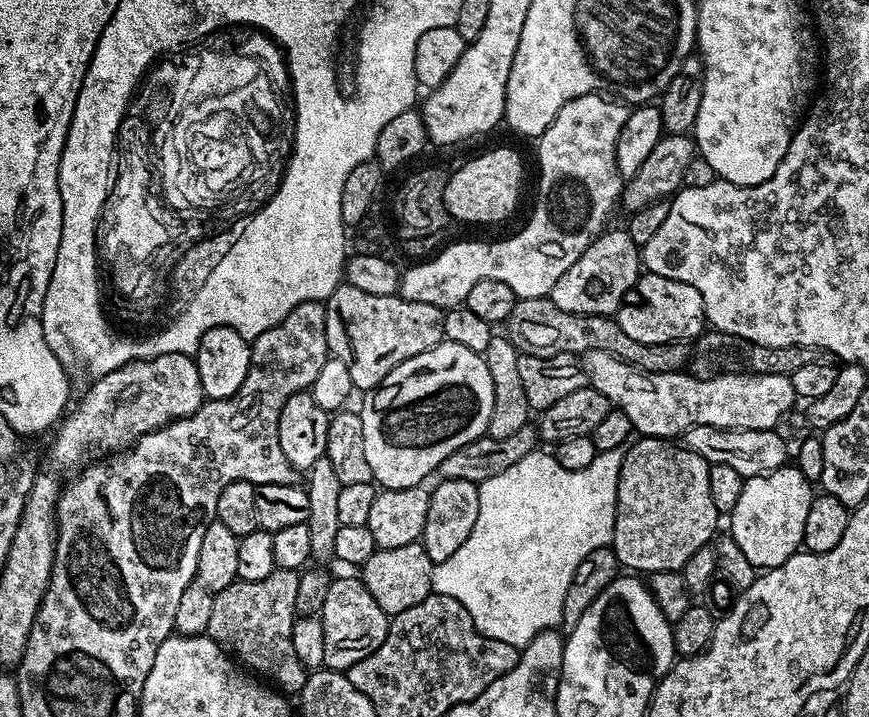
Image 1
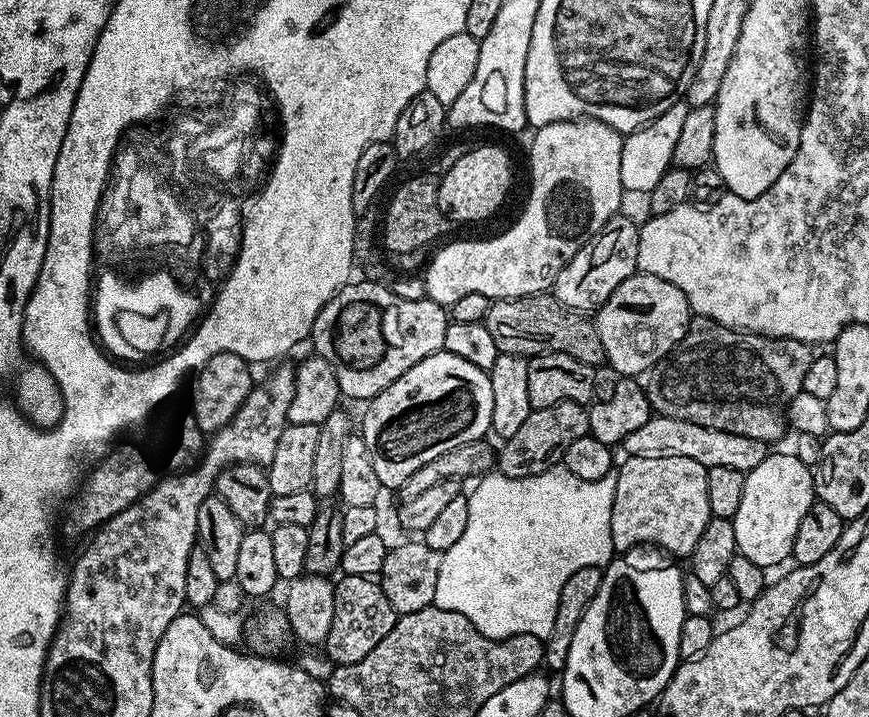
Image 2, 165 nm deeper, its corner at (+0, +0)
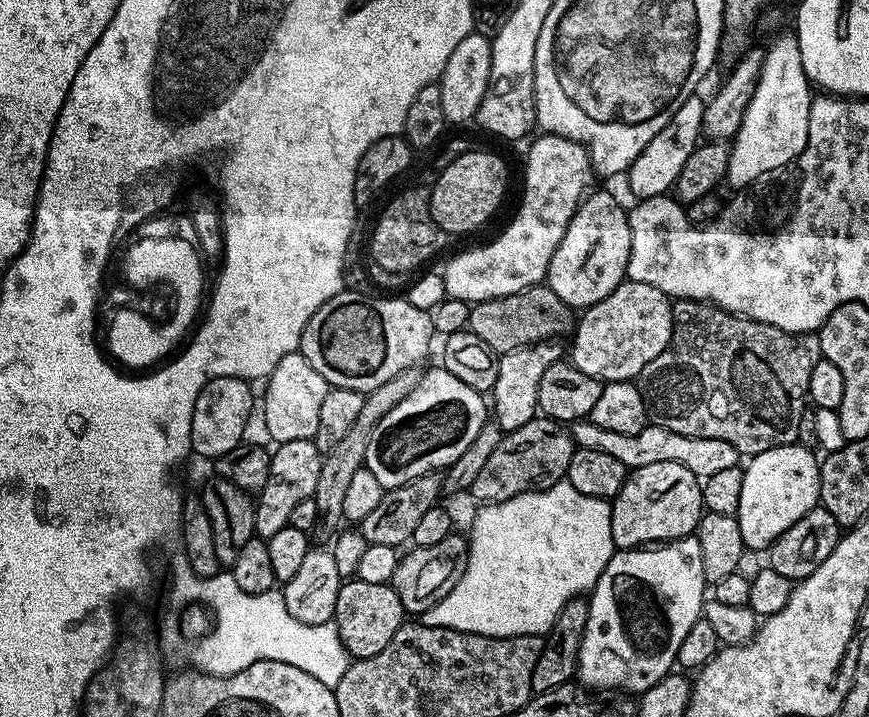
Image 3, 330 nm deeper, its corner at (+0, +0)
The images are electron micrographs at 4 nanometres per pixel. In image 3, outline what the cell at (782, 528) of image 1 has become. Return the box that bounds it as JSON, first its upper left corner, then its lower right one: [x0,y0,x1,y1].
[736,442,820,550]

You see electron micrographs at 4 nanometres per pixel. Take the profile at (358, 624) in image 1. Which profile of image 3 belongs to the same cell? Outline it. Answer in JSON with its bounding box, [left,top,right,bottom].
[334,578,406,660]

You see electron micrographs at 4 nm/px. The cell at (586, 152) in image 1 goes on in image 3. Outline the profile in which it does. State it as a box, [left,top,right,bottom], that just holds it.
[442,134,594,305]

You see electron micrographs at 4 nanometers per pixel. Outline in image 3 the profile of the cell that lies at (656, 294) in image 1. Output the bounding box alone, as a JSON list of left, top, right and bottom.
[570,279,673,382]

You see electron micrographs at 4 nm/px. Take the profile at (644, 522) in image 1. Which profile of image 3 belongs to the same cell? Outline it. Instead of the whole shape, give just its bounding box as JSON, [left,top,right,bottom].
[611,462,706,550]

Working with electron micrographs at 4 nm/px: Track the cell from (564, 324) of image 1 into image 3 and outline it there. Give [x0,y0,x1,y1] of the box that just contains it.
[467,282,573,354]

